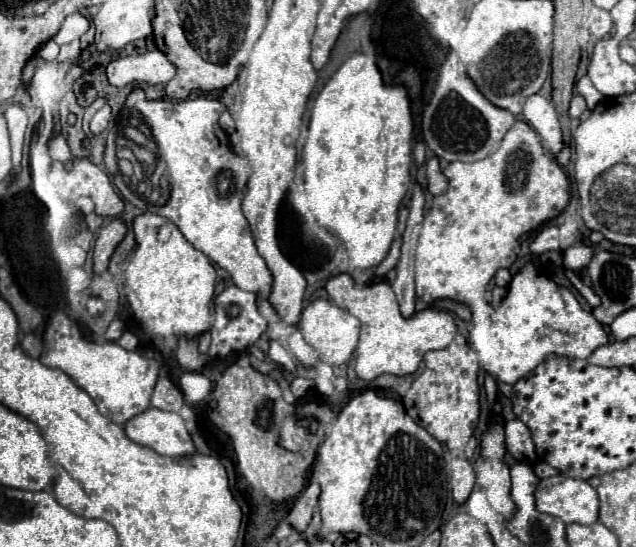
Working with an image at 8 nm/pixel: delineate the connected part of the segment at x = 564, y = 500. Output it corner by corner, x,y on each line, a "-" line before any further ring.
562,475
538,483
536,507
540,513
560,517
564,523
592,525
598,521
596,489
588,481
576,481

